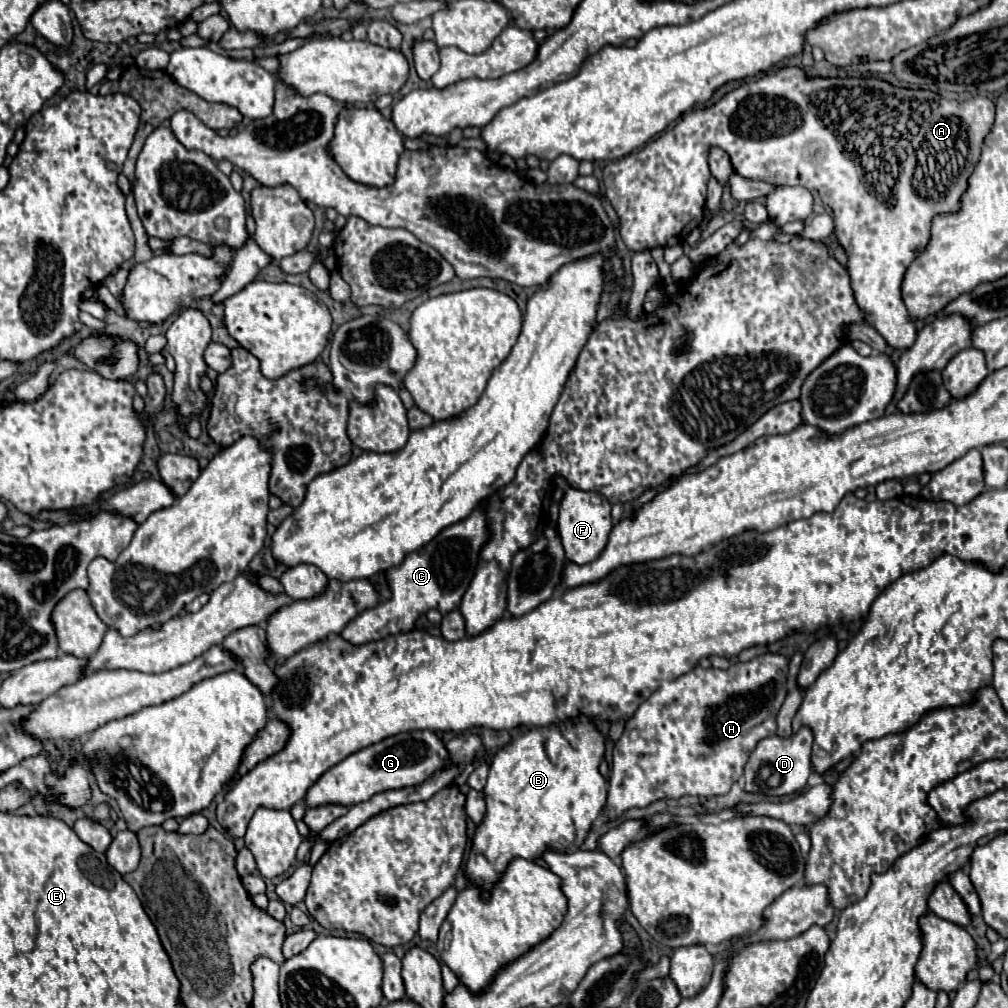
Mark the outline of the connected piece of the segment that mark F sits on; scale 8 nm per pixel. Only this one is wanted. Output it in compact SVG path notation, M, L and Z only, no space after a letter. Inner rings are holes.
M556 478L556 484L564 488L564 498L560 504L560 518L558 518L558 534L562 546L566 550L566 558L576 564L588 564L598 558L608 542L608 534L612 530L612 516L610 516L610 502L598 492L582 492L566 486L562 478Z

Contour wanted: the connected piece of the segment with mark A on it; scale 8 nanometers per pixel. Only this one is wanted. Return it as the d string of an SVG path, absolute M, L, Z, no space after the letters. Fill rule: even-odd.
M784 66L740 84L708 108L684 114L682 120L636 150L636 154L632 152L622 160L610 162L604 168L604 188L620 216L620 236L634 252L676 246L702 222L707 181L711 176L708 148L712 146L720 146L728 152L734 170L744 178L764 180L776 186L798 184L810 192L816 190L822 202L832 210L836 236L848 256L846 268L852 278L856 302L866 314L866 322L896 348L892 358L898 360L900 352L910 348L916 340L914 322L908 318L900 298L902 274L916 258L916 252L926 246L930 238L930 218L934 218L934 214L958 210L960 196L966 190L968 176L978 164L980 146L992 122L994 102L986 96L956 102L930 90L892 86L880 78L820 78L806 76L804 70L796 66ZM838 102L850 102L850 112L848 108L844 112L844 104ZM908 156L910 174L900 174Z

